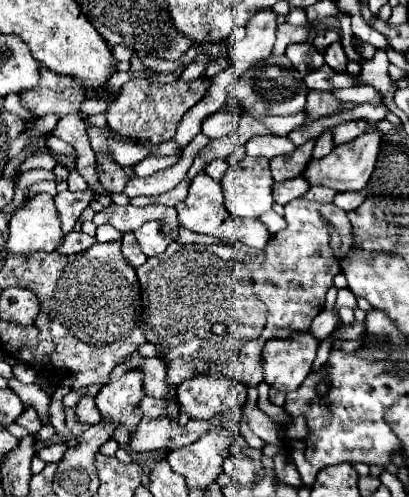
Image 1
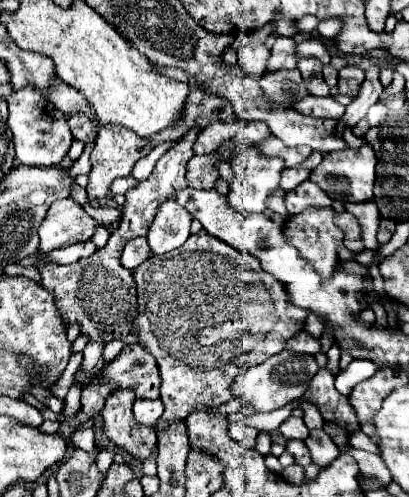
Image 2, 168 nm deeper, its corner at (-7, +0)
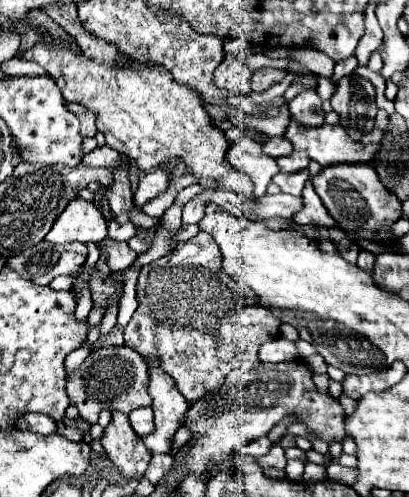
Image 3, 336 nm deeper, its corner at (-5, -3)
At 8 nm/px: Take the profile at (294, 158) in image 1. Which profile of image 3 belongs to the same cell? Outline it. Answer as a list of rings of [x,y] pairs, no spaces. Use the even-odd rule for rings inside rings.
[[[305,168],[305,172],[293,172],[293,174],[279,172],[277,176],[273,176],[273,182],[281,188],[281,192],[293,194],[293,196],[301,196],[301,190],[303,190],[307,180],[309,180],[309,170],[307,168]]]

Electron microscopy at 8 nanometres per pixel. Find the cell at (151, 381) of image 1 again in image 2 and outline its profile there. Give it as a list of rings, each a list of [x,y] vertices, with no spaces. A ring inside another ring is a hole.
[[[131,343],[113,361],[109,361],[107,365],[101,363],[95,369],[95,373],[91,375],[91,383],[87,383],[83,387],[81,411],[87,417],[93,417],[93,415],[101,413],[101,409],[105,405],[105,399],[111,393],[115,393],[117,389],[133,389],[137,399],[159,399],[159,385],[161,385],[161,379],[159,379],[159,371],[157,371],[155,359],[149,353],[145,353],[139,343]]]

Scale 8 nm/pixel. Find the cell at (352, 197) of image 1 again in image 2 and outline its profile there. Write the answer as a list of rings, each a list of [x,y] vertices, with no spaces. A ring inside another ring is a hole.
[[[367,201],[367,203],[345,203],[345,209],[359,219],[361,239],[363,239],[365,249],[377,251],[377,247],[379,247],[379,241],[375,237],[377,227],[379,227],[379,209],[377,209],[377,205],[373,201]]]

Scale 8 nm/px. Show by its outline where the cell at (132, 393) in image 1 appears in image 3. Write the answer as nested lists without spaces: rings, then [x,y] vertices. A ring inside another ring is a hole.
[[[111,412],[111,422],[103,432],[101,444],[109,460],[131,480],[143,478],[151,452],[145,448],[141,436],[137,436],[123,412]]]

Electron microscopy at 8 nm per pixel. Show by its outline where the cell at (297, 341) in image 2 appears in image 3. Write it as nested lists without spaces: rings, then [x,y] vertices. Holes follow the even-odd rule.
[[[275,338],[261,346],[259,360],[261,362],[289,362],[297,360],[297,344],[287,338]]]

